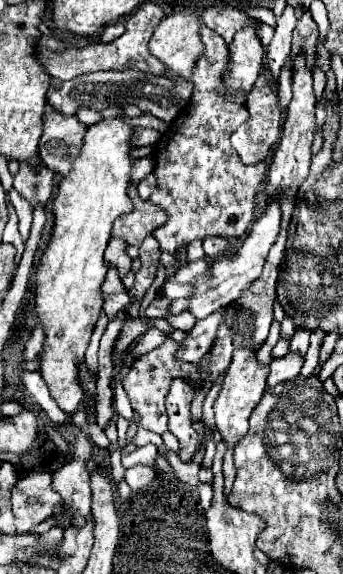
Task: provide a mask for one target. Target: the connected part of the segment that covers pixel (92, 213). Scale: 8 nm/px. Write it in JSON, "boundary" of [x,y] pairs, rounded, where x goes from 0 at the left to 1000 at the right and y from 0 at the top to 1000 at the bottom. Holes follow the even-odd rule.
{"boundary":[[[306,207],[254,225],[236,267],[213,280],[207,298],[178,312],[166,340],[155,343],[155,402],[137,430],[114,448],[96,486],[102,545],[131,584],[125,605],[108,615],[108,646],[143,674],[149,692],[195,723],[213,723],[242,695],[242,674],[230,671],[230,636],[248,629],[242,618],[300,531],[289,500],[312,476],[300,437],[312,430],[318,406],[324,413],[364,416],[364,423],[411,427],[429,409],[440,409],[464,392],[487,385],[487,375],[458,357],[405,347],[399,326],[382,319],[382,232],[382,221],[353,207]],[[370,326],[382,347],[364,336]]]}

